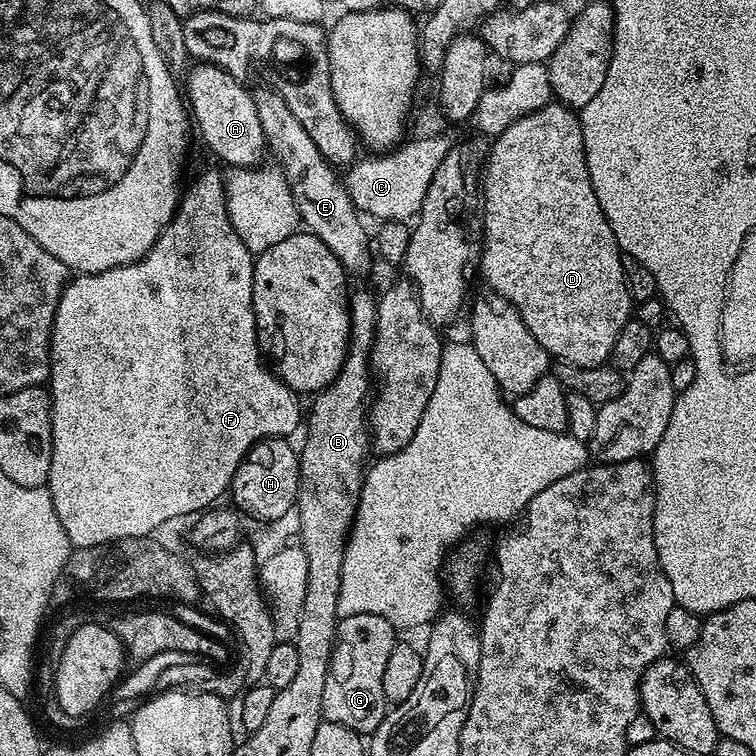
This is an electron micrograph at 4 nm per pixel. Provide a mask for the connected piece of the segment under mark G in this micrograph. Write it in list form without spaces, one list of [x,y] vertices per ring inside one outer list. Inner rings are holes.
[[[354,614],[345,616],[336,625],[336,645],[332,648],[330,666],[326,670],[326,686],[322,686],[322,716],[324,720],[338,722],[361,734],[371,734],[384,721],[386,701],[382,694],[382,670],[386,670],[386,661],[390,650],[398,643],[397,629],[386,618],[378,614]]]

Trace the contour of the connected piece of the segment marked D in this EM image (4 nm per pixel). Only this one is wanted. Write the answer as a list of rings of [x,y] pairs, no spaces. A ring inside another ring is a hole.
[[[553,102],[506,126],[506,130],[502,130],[502,134],[495,137],[490,144],[488,163],[482,173],[482,204],[483,200],[484,248],[482,244],[478,252],[478,264],[480,260],[480,272],[484,275],[485,282],[492,287],[489,289],[495,295],[507,298],[520,311],[522,322],[526,322],[530,334],[538,338],[538,342],[548,352],[549,357],[579,368],[601,367],[611,357],[614,342],[618,334],[622,334],[622,326],[626,326],[626,322],[633,315],[634,301],[632,295],[628,293],[628,283],[624,280],[622,253],[614,238],[614,230],[610,230],[610,222],[606,222],[606,214],[602,206],[598,206],[598,198],[590,182],[590,170],[586,166],[579,115],[566,104]]]

